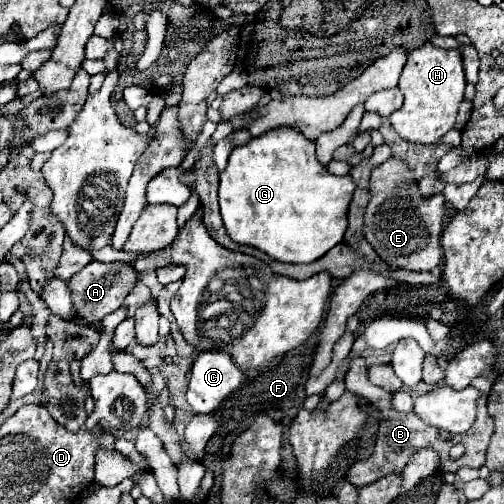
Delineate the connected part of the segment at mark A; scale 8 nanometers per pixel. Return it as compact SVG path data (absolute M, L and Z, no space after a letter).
M93 260L81 272L77 272L69 280L69 284L71 284L71 290L75 292L75 308L79 308L79 316L83 316L85 324L93 324L93 322L103 320L105 314L117 310L123 304L127 294L137 284L137 272L133 264L127 264L127 262L105 264L105 262Z

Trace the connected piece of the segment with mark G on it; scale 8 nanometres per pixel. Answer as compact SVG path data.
M275 128L263 136L251 138L245 146L237 146L231 152L227 168L221 172L219 206L231 240L255 246L275 260L305 264L319 260L327 250L343 240L353 192L355 186L351 176L333 176L319 164L319 160L315 160L315 142L303 138L295 128Z

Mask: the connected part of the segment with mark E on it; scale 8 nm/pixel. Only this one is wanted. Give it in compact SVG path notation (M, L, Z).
M391 158L371 170L369 180L371 200L365 206L363 236L373 246L377 256L393 268L407 268L415 272L429 272L441 264L441 232L445 197L435 194L427 200L419 198L417 182L411 180L405 162Z

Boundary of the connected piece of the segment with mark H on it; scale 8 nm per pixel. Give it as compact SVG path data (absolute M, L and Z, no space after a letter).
M423 44L411 50L405 70L399 78L399 88L405 102L399 110L389 116L391 128L407 142L413 144L435 144L455 124L459 102L465 92L465 74L459 50L443 50L433 44Z

